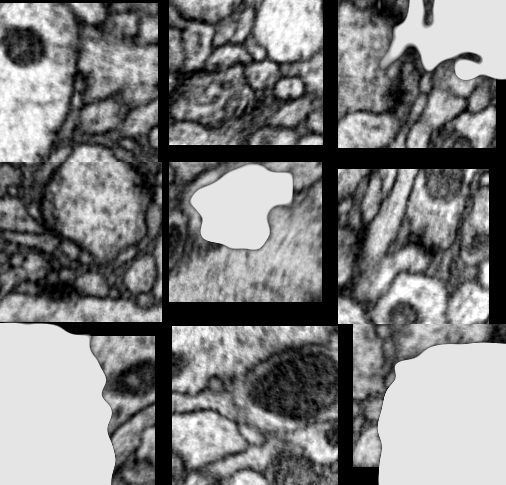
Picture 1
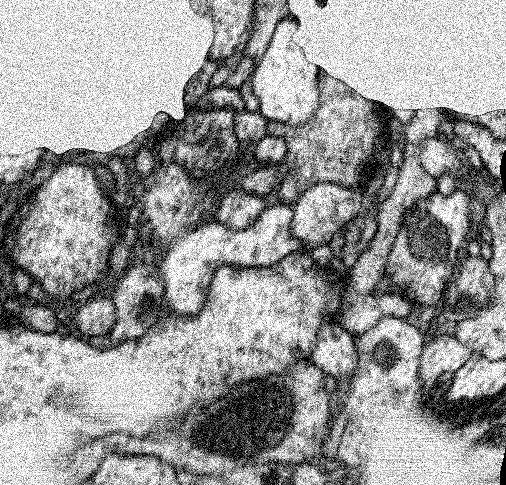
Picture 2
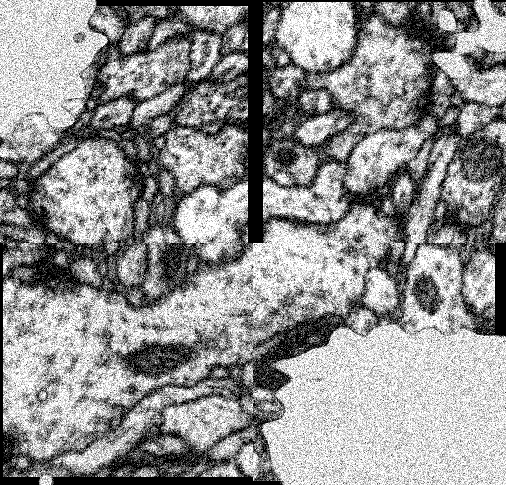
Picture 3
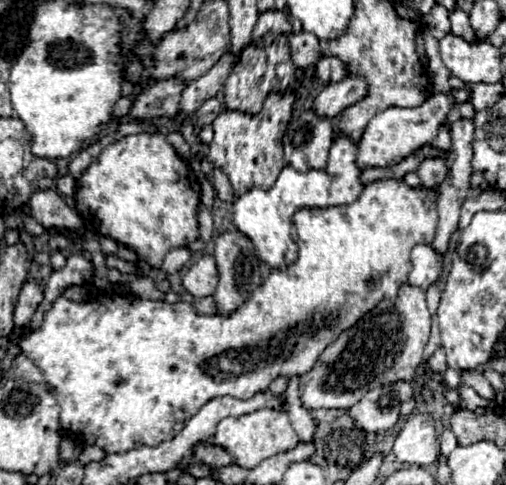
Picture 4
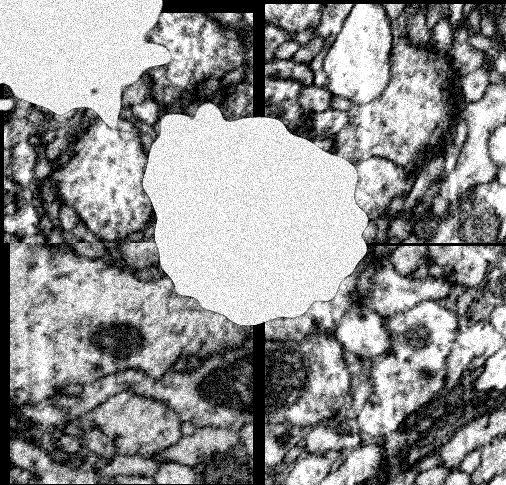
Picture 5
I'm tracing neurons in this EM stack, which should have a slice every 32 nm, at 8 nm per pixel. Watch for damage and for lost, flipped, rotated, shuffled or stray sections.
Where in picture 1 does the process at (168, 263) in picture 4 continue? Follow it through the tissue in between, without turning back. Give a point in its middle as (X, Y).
(126, 255)

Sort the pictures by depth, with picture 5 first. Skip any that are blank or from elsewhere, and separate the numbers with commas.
5, 2, 1, 3, 4

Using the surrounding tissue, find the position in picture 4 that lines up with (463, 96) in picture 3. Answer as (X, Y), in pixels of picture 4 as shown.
(461, 76)

